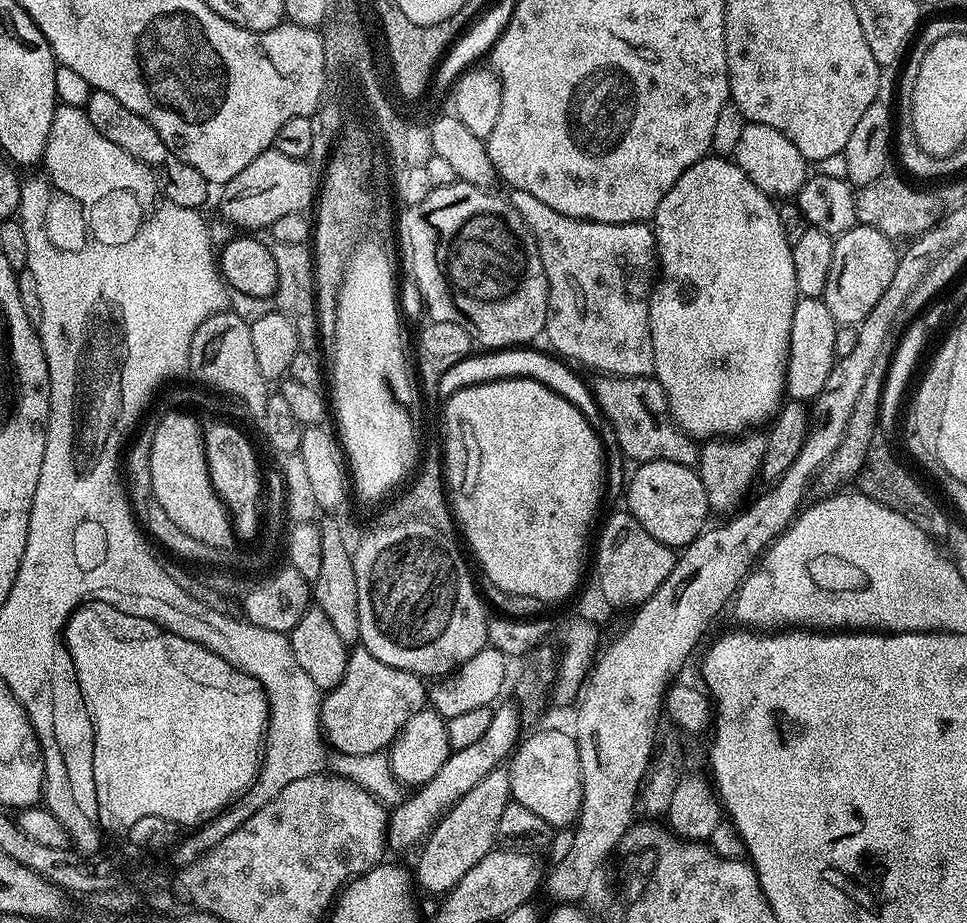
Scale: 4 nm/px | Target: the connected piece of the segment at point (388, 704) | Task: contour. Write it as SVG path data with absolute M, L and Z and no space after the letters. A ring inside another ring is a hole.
M356 646L348 653L346 672L342 682L323 693L320 702L320 731L323 739L332 744L341 756L365 756L384 752L397 734L414 718L425 711L426 684L412 672L386 666L378 662L363 646Z

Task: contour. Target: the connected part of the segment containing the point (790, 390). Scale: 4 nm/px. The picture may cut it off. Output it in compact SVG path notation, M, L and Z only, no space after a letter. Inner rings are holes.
M805 296L797 299L790 318L788 365L784 370L784 391L788 400L811 402L815 400L830 375L838 357L834 350L834 338L838 325L823 299Z

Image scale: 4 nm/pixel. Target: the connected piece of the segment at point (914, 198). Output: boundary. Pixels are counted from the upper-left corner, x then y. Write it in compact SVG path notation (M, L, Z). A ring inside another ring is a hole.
M891 174L879 176L873 182L861 185L854 192L854 196L857 223L878 230L891 240L917 237L933 227L944 210L941 200L936 195L916 191Z

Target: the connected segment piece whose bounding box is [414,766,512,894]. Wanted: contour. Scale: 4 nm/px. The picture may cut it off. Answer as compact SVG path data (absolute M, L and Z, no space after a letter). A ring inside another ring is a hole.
M501 766L486 774L486 778L470 790L470 794L463 796L444 814L419 849L416 872L414 868L414 880L419 891L421 888L424 892L447 894L472 867L486 858L486 854L494 851L498 844L498 821L502 818L502 810L506 810L510 802L511 794L507 767Z

